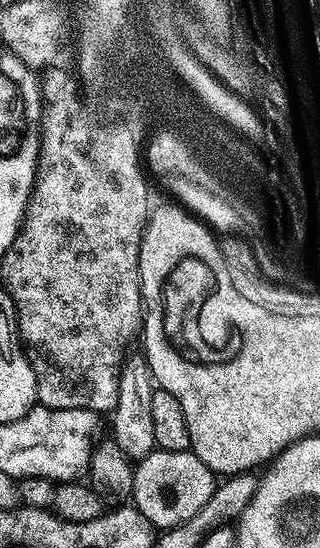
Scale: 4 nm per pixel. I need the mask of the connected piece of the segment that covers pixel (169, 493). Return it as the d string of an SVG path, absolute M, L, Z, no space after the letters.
M157 447L135 462L132 474L134 487L130 498L131 504L139 513L146 515L149 523L160 531L173 529L176 525L194 519L194 515L198 515L198 511L202 511L206 503L210 503L210 495L214 495L218 484L217 474L213 473L210 467L206 467L206 463L202 463L202 459L198 459L198 455L194 455L191 448L182 451L166 451Z

